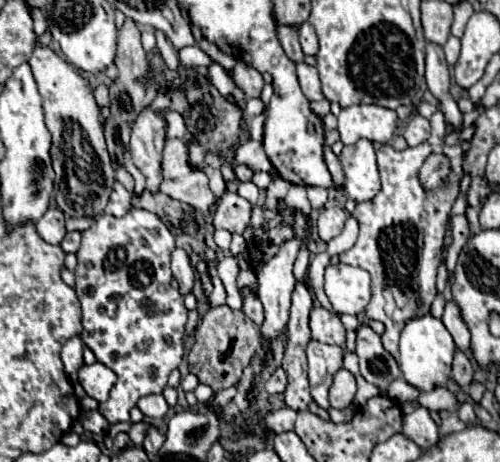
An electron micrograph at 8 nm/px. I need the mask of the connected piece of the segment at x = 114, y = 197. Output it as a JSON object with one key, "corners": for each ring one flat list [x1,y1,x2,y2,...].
{"corners":[[113,183,113,191,109,195,109,203,105,207,105,213,111,213,115,217,123,217,131,209,131,193,121,185]]}

